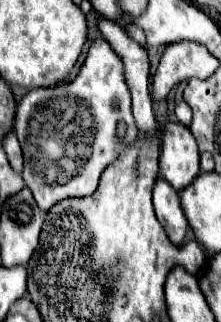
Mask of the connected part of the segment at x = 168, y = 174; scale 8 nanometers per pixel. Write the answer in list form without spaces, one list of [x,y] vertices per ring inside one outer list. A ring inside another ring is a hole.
[[[166,123],[160,145],[160,175],[176,189],[188,187],[200,173],[200,153],[192,133],[182,123]]]

